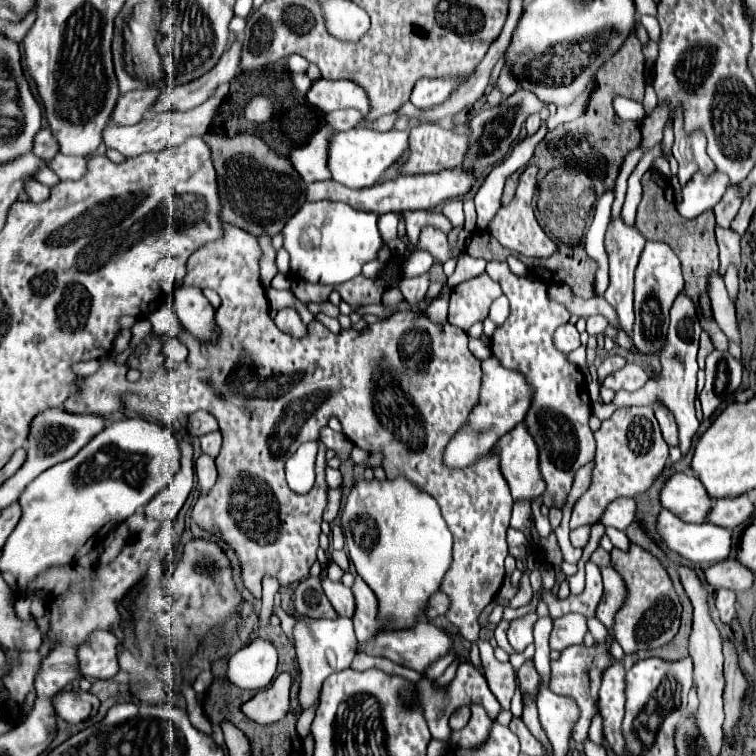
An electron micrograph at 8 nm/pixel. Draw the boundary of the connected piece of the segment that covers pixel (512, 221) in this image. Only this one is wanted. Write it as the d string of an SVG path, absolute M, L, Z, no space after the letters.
M528 165L520 175L520 183L518 183L514 199L510 201L510 205L498 209L498 213L488 223L488 233L514 253L520 253L526 257L550 257L556 251L556 243L542 231L542 227L536 221L536 215L532 209L532 199L534 199L536 187L538 187L538 167Z

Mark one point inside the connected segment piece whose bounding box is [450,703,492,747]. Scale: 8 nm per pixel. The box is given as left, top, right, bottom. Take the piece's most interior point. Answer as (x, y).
(476, 731)

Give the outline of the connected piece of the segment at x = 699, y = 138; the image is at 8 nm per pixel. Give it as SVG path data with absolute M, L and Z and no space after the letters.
M676 111L674 117L674 157L680 163L680 171L678 171L678 179L682 185L686 185L694 173L702 173L702 175L712 175L716 171L714 161L708 157L706 153L706 137L696 131L692 135L688 135L684 131L684 121L682 121L682 111Z

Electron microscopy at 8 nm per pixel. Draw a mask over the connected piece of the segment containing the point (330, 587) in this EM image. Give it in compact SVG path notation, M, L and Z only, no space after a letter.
M328 577L322 579L322 587L324 587L324 593L326 593L328 601L332 603L334 611L336 611L340 617L352 619L352 617L354 617L354 611L356 611L354 593L352 593L346 585L334 583L334 581L330 581Z

